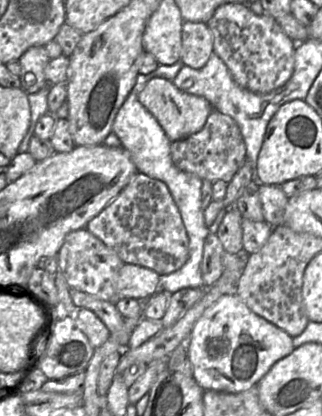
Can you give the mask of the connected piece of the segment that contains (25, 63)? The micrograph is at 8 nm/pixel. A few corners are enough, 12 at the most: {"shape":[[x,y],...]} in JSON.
{"shape":[[45,46],[29,48],[19,59],[21,88],[34,94],[48,84]]}

